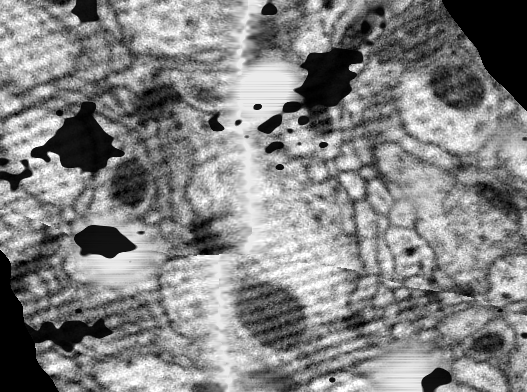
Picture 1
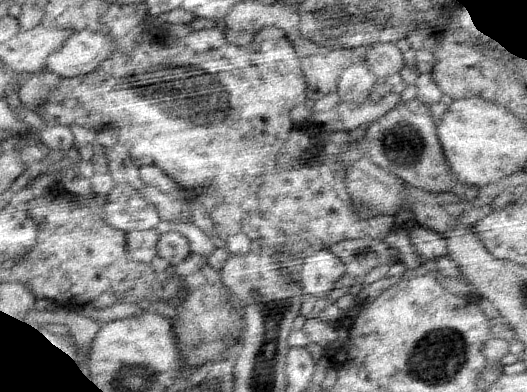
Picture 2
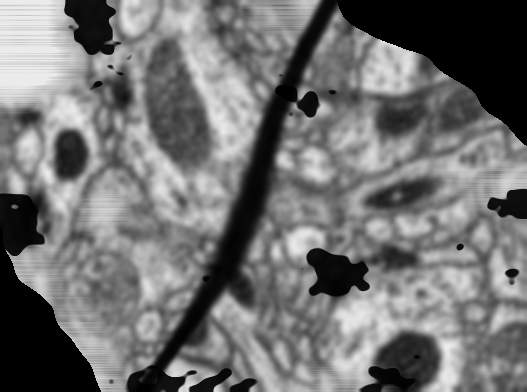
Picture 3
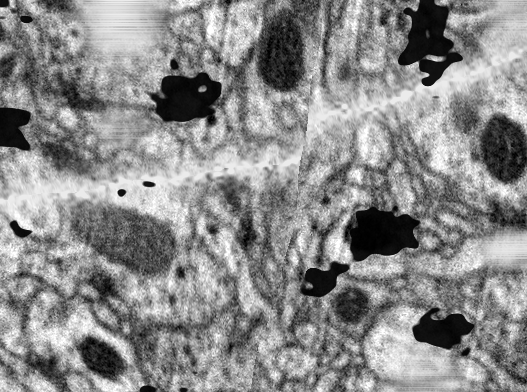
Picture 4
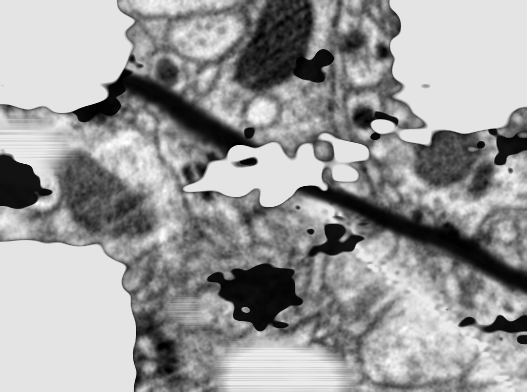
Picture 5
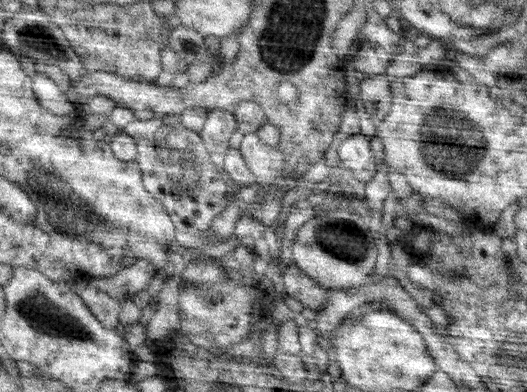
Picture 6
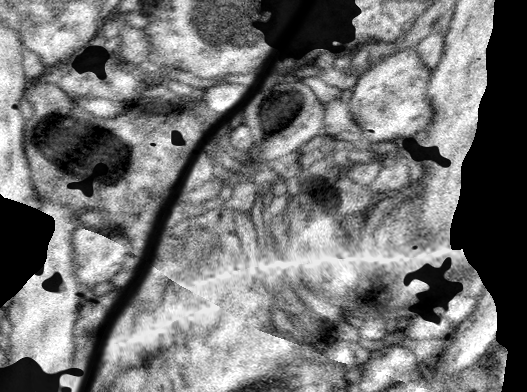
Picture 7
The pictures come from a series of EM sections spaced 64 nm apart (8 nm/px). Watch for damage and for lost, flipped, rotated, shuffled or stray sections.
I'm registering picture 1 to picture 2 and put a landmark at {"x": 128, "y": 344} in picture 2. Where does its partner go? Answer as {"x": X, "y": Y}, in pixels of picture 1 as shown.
{"x": 451, "y": 129}

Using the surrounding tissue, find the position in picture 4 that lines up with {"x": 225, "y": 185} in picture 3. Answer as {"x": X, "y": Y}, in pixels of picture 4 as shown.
{"x": 208, "y": 245}

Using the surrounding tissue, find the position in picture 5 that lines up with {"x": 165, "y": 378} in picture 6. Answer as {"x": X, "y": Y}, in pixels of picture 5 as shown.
{"x": 170, "y": 374}

